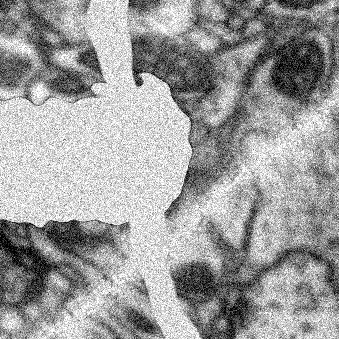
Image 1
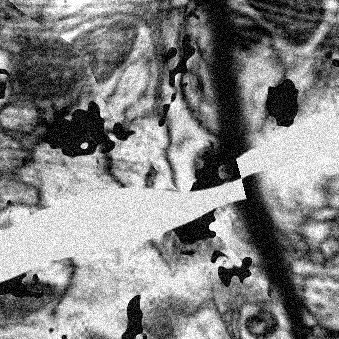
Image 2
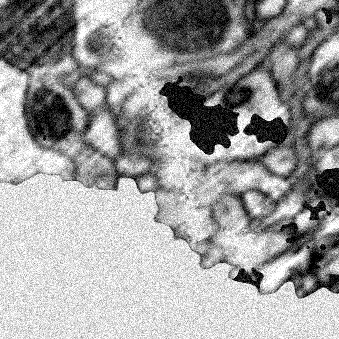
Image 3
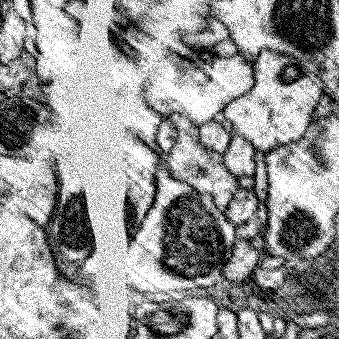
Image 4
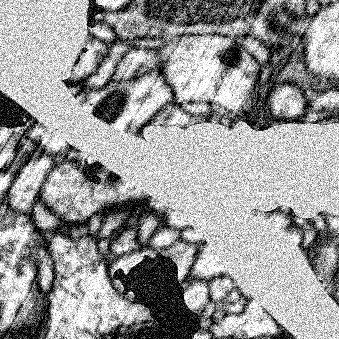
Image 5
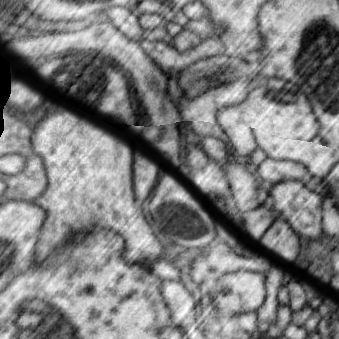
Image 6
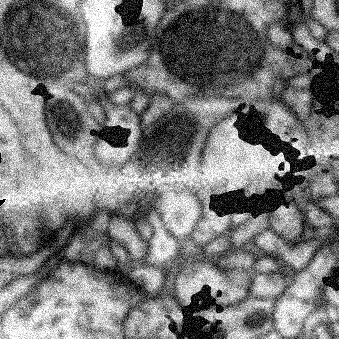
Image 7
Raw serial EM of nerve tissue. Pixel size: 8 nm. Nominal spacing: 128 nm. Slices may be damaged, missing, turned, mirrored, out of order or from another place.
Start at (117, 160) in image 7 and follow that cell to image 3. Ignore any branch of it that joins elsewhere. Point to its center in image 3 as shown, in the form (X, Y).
(103, 133)

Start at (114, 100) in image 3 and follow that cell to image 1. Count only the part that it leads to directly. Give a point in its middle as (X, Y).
(229, 37)

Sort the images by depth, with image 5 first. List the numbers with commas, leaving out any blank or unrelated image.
5, 7, 3, 1, 6, 2, 4

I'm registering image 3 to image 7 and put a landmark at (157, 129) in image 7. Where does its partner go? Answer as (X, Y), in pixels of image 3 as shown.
(136, 120)

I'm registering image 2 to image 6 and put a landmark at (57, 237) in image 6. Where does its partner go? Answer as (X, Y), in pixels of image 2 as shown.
(76, 285)

